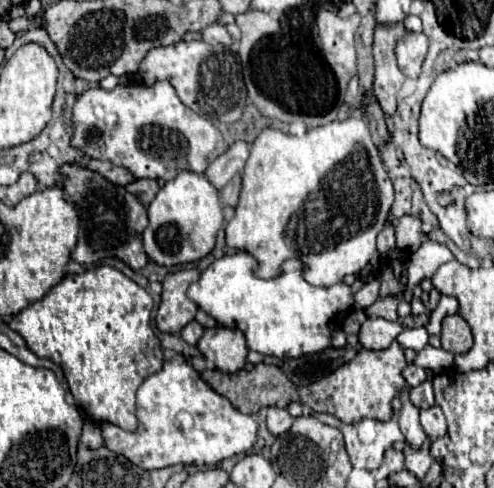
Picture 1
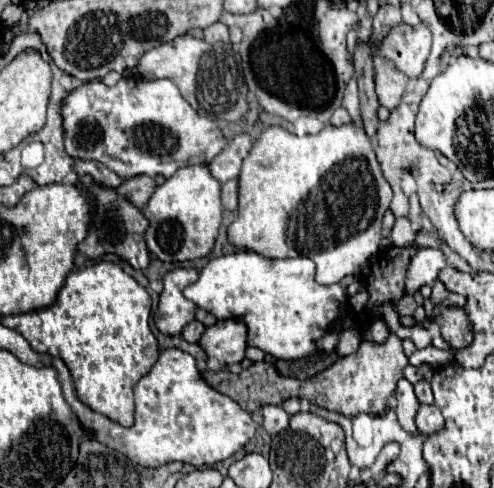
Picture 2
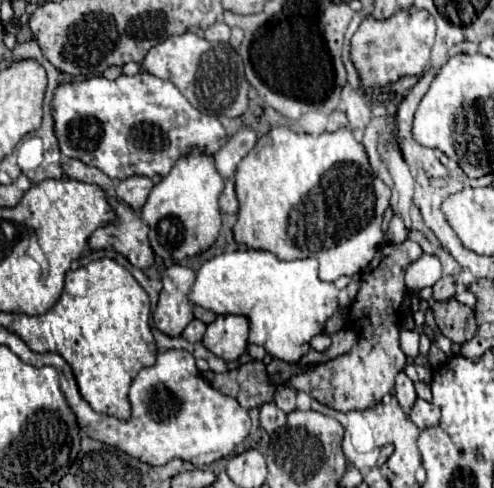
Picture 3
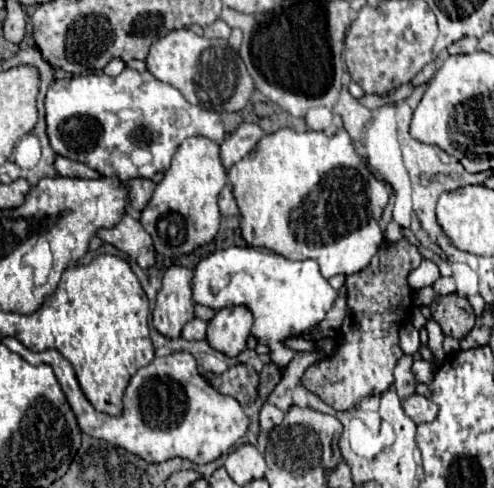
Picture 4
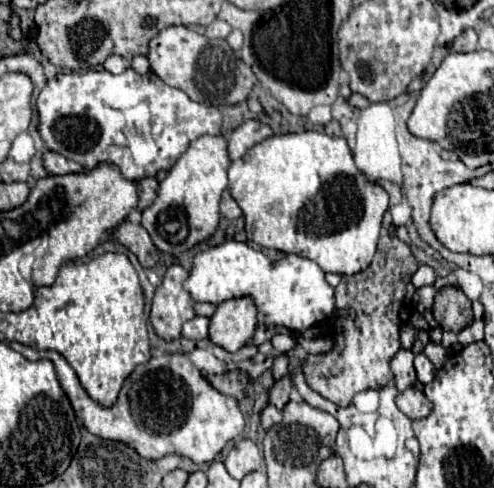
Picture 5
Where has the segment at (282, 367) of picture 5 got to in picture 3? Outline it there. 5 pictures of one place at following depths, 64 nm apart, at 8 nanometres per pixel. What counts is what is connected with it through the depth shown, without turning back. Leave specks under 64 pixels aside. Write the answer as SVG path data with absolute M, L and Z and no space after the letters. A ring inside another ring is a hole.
M248 248L224 252L206 260L196 272L190 300L202 308L212 310L214 314L244 314L250 320L250 344L264 346L272 358L298 362L300 356L310 350L310 338L320 334L324 322L338 310L338 288L332 282L322 282L318 278L318 262L312 258L286 262L276 258L272 252Z

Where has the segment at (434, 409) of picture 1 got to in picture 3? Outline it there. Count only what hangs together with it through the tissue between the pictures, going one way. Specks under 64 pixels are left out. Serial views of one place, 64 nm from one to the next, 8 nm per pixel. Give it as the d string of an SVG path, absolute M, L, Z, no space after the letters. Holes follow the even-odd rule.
M418 398L410 410L410 420L422 430L428 426L436 426L440 422L440 408L432 402Z

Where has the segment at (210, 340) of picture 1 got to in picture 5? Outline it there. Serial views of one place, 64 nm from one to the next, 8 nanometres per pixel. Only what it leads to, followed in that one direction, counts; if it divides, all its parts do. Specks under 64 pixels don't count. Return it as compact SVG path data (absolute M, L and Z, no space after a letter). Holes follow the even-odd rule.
M250 296L224 300L210 318L210 340L228 352L240 350L254 336L256 304Z

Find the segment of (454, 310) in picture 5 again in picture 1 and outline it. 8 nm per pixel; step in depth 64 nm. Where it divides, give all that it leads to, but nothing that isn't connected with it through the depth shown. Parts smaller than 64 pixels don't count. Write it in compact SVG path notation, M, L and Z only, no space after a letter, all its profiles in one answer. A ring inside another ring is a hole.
M460 314L446 316L442 320L442 348L454 354L462 354L472 348L472 332L468 322Z

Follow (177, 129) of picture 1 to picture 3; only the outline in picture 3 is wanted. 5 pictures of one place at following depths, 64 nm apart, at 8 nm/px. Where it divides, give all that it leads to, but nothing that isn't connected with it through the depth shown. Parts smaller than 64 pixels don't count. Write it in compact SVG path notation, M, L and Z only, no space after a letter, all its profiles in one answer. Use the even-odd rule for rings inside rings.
M138 72L134 76L122 74L116 80L94 76L78 82L64 82L56 88L50 108L62 156L78 158L84 164L96 166L112 180L126 180L136 174L148 178L152 178L154 174L166 176L174 162L182 156L184 148L200 146L214 154L226 142L226 132L216 116L200 112L182 96L182 92L172 82L160 80L148 72Z

